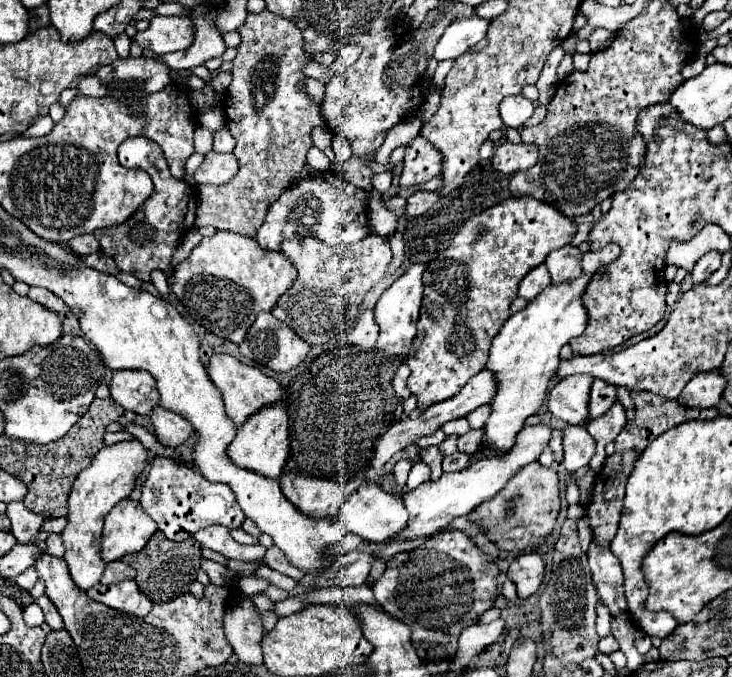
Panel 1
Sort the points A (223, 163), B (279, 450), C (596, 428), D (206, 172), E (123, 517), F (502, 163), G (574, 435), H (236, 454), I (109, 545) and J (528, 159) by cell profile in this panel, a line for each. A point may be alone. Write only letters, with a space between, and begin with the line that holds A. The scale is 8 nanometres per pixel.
A D
B H
C
E I
F J
G

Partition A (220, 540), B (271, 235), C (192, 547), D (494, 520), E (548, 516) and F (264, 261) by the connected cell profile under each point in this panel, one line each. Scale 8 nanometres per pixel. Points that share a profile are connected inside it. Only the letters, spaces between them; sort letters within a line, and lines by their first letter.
A
B
C
D E
F

